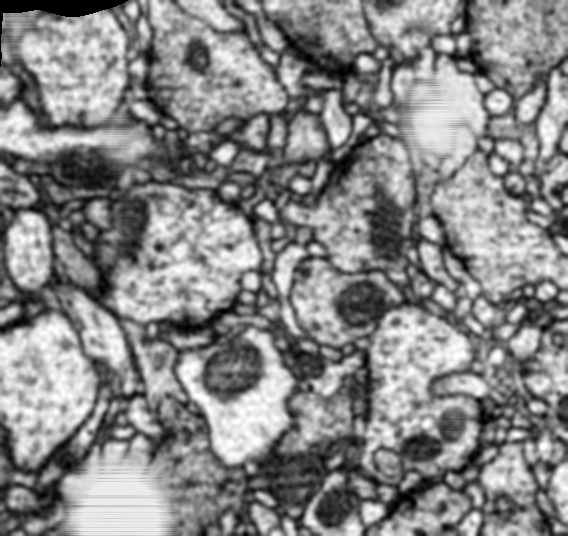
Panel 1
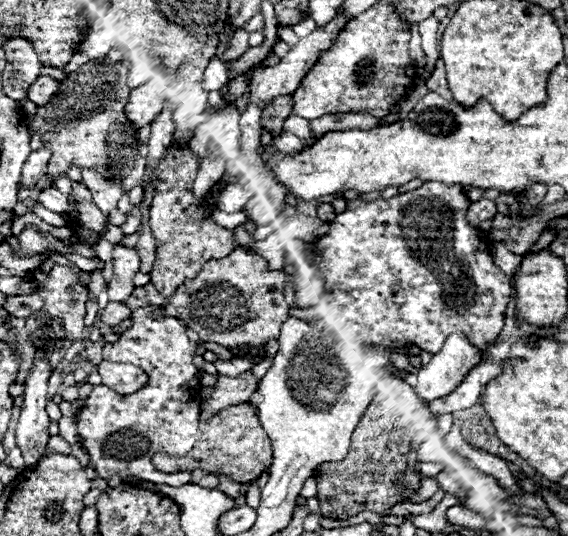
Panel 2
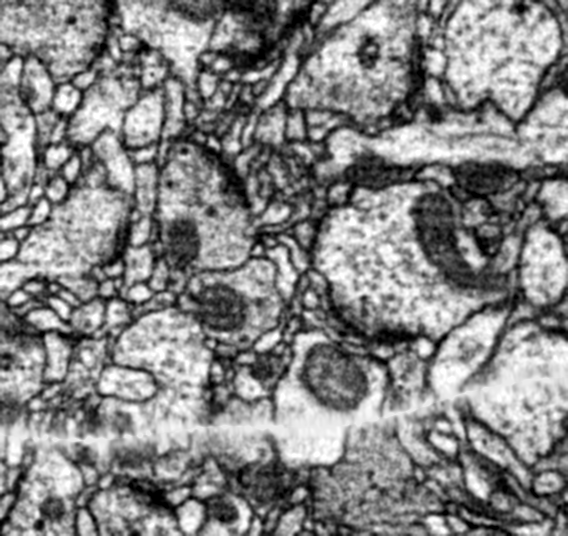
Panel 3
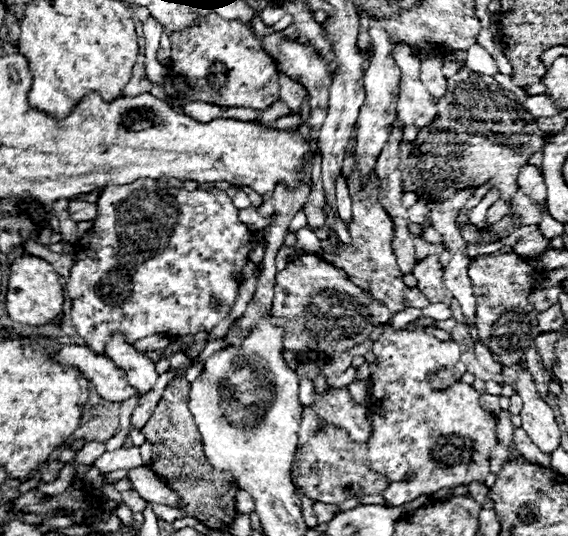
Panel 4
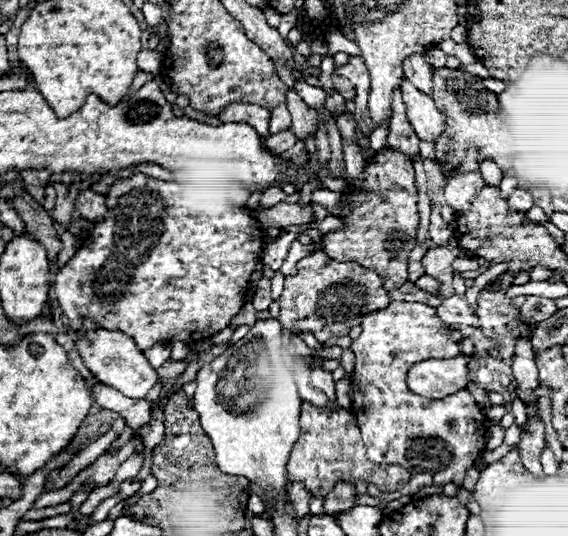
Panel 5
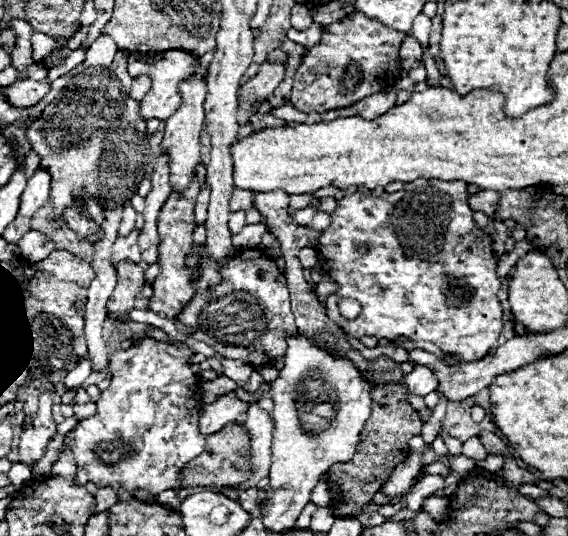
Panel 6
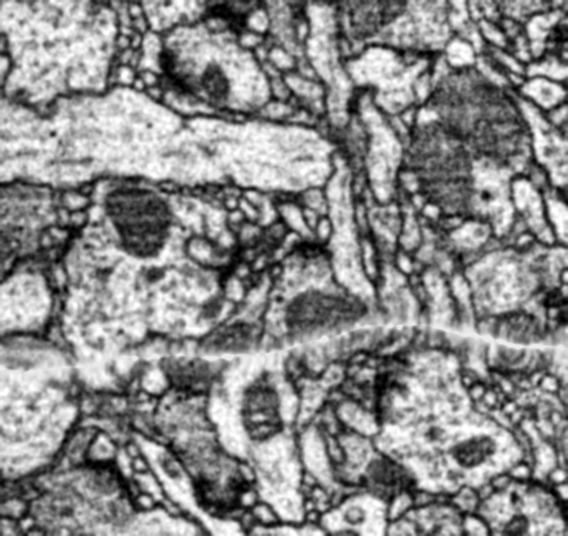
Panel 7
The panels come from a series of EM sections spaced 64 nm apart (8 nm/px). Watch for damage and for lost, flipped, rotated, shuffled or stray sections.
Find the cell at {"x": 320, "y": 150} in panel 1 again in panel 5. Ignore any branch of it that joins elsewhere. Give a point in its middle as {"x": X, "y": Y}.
{"x": 304, "y": 120}

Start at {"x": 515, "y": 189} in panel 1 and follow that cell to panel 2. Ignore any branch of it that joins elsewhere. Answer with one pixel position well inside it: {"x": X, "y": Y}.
{"x": 53, "y": 200}

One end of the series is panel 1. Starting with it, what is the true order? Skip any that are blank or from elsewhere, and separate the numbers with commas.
1, 3, 5, 2, 4, 6, 7

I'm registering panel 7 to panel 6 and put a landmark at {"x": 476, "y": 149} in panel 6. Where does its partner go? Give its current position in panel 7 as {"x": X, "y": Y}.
{"x": 85, "y": 149}

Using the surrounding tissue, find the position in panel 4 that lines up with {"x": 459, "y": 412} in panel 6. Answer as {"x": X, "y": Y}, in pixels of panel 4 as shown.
{"x": 109, "y": 411}

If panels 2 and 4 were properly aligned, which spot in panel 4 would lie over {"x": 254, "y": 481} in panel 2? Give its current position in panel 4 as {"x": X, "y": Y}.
{"x": 306, "y": 501}

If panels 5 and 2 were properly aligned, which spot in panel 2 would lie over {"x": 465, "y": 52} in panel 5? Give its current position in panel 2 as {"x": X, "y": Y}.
{"x": 94, "y": 42}

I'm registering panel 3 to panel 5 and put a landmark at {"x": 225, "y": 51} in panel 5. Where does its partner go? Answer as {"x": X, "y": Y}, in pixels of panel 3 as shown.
{"x": 358, "y": 56}

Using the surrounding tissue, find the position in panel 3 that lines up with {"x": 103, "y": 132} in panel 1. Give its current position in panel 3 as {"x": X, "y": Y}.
{"x": 468, "y": 129}

